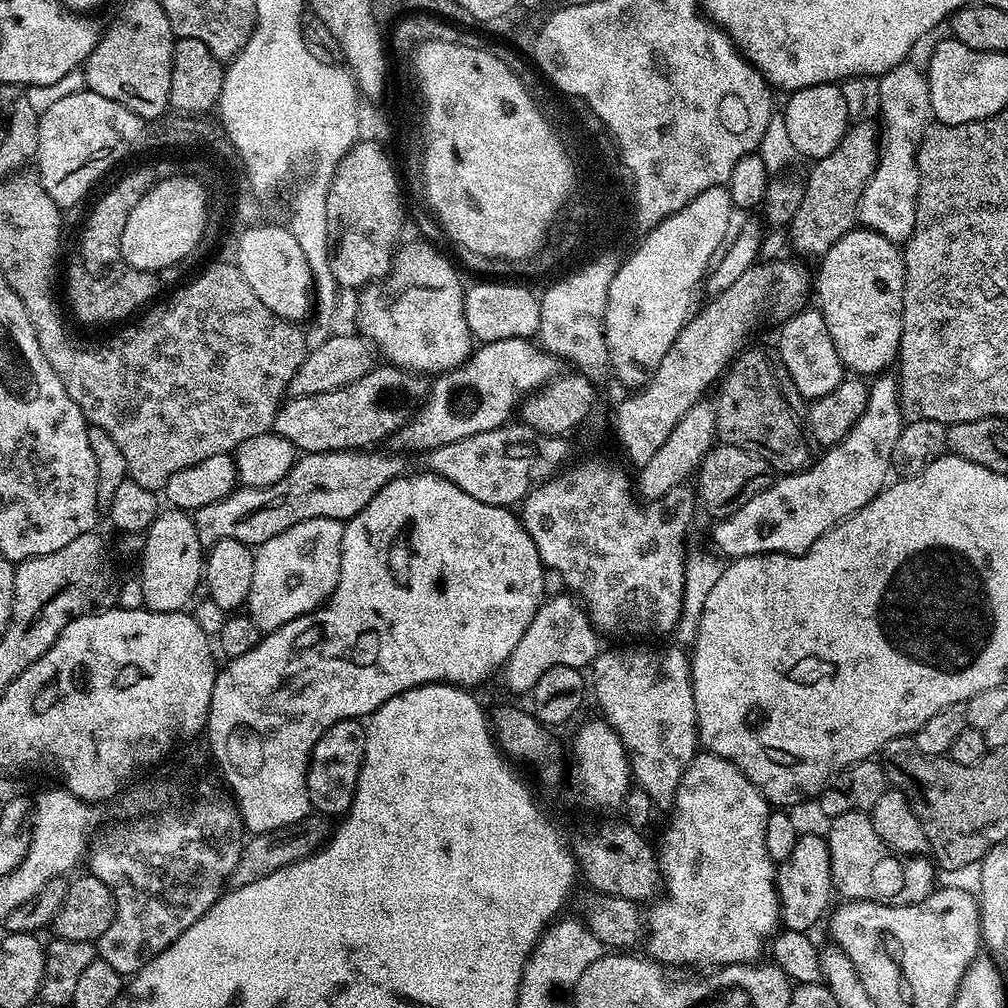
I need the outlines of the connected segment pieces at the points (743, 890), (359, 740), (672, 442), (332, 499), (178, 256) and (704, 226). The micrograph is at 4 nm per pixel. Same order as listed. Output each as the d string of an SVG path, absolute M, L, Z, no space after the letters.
M707 750L701 751L690 762L687 770L682 774L681 781L678 782L676 796L672 800L670 813L672 817L668 820L668 825L664 828L664 833L660 836L660 846L658 845L658 859L660 873L663 876L662 895L651 905L652 909L646 912L646 941L648 940L647 955L651 959L665 965L672 964L693 964L696 970L715 970L726 964L750 964L761 959L765 955L766 945L776 936L781 927L780 918L780 895L776 892L776 869L777 865L766 854L766 822L770 805L764 799L757 788L734 766L731 760L716 756Z
M353 718L334 722L334 726L330 726L330 730L318 738L312 756L308 759L308 797L313 809L321 817L340 818L351 808L358 786L358 774L364 765L365 731L365 725Z
M702 398L694 406L690 406L690 410L686 410L686 414L680 419L678 426L674 426L674 430L670 430L670 438L666 438L666 442L662 442L658 454L654 454L654 458L650 458L650 462L639 465L640 477L635 477L635 491L645 501L649 501L662 498L670 490L681 487L687 481L684 479L687 476L689 479L699 468L702 458L714 447L716 439L715 403L711 399Z
M380 450L305 452L282 482L261 488L240 486L226 498L197 508L194 519L198 538L206 546L220 540L237 540L249 546L259 546L282 534L282 530L290 530L290 526L298 526L298 522L310 518L352 520L368 505L370 498L382 490L382 486L405 475L403 455L392 450L376 451Z
M172 176L159 180L130 210L130 218L126 218L126 230L122 230L122 246L120 247L120 260L128 263L129 269L137 272L163 273L163 268L172 268L179 260L184 260L196 247L200 240L205 239L204 228L208 226L210 199L204 193L204 188L196 180L188 176Z
M719 184L698 194L698 198L682 206L682 210L670 213L664 220L658 221L649 232L643 233L644 241L628 257L625 255L621 259L620 268L614 274L608 290L604 333L611 371L614 376L616 372L622 383L629 384L629 389L636 390L648 383L658 362L666 358L666 350L670 350L670 346L678 338L685 320L693 311L692 291L701 287L718 253L718 242L722 242L729 235L728 227L732 224L732 215L734 209L730 194L725 185Z

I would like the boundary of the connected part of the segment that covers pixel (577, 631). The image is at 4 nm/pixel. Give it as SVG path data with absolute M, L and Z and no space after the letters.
M568 594L547 597L534 614L534 622L526 626L526 634L522 634L518 646L514 646L510 658L504 663L504 684L512 692L528 694L550 666L587 669L602 651L600 640L601 633L593 626L579 599Z

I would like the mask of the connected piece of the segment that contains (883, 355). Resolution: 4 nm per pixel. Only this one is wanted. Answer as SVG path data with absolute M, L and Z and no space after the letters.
M857 226L851 228L830 250L826 250L823 256L819 257L818 264L820 269L814 272L814 300L818 305L818 310L822 318L826 318L826 330L830 330L830 339L834 341L834 350L838 350L838 358L844 364L849 373L855 374L860 378L872 378L877 374L883 373L887 364L895 365L900 354L900 339L902 338L902 298L904 297L904 257L901 249L891 240L887 240L882 234L876 233L870 228Z

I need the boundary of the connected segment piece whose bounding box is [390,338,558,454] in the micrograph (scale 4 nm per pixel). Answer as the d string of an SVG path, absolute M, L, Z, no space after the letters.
M502 338L502 342L480 344L467 362L435 377L428 399L417 408L416 415L392 435L391 447L405 453L426 454L431 448L458 442L458 438L501 428L513 419L526 397L556 379L556 364L557 357L532 340Z

